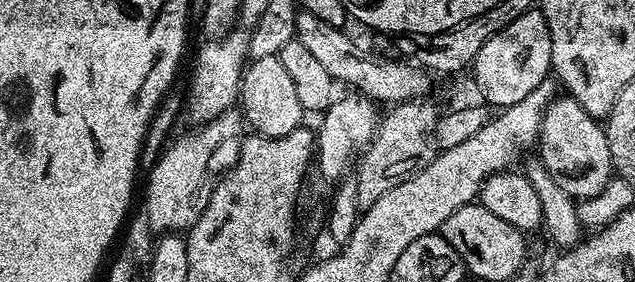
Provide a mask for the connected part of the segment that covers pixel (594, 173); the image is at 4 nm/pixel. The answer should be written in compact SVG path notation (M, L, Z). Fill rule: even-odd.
M566 93L552 99L543 111L537 158L545 165L549 177L576 201L597 197L613 176L606 130L600 120L585 113L577 100Z

